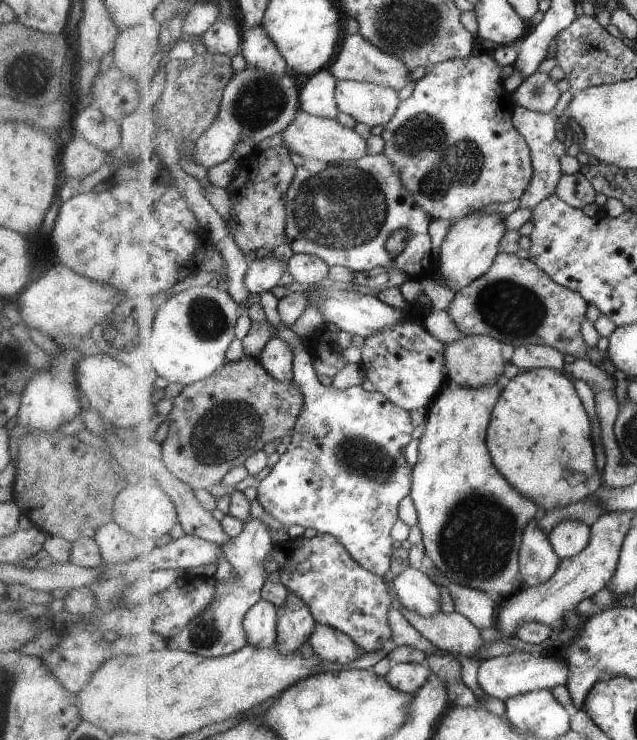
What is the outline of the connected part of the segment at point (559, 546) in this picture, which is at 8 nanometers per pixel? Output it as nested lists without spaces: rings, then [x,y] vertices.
[[[578,520],[561,521],[548,533],[554,551],[562,559],[570,559],[583,552],[591,540],[591,527]]]

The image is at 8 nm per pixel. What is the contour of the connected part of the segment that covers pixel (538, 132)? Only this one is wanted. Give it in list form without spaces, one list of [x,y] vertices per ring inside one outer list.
[[[516,106],[514,108],[513,120],[519,132],[529,143],[535,169],[529,186],[525,188],[523,196],[519,198],[520,203],[518,208],[528,207],[533,209],[536,204],[539,204],[539,202],[556,192],[560,178],[564,175],[563,170],[561,170],[561,158],[567,154],[567,146],[563,144],[561,136],[561,119],[553,115],[553,113],[540,113]]]

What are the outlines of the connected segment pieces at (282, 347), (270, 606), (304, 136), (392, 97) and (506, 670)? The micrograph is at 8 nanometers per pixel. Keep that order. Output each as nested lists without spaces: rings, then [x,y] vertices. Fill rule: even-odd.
[[[273,336],[267,343],[259,358],[260,363],[280,381],[291,381],[294,378],[294,356],[292,345],[282,338]]]
[[[261,599],[244,620],[248,642],[259,648],[273,646],[278,641],[278,608],[272,602]]]
[[[300,110],[296,119],[282,132],[285,146],[296,155],[326,163],[358,161],[367,150],[367,139],[361,138],[355,130],[341,124],[341,121],[309,114]]]
[[[354,80],[338,82],[336,99],[341,113],[347,113],[357,122],[363,122],[370,127],[381,126],[381,124],[385,126],[396,115],[401,102],[399,92],[394,88]]]
[[[515,650],[508,655],[498,655],[481,662],[477,680],[482,692],[497,697],[505,703],[508,698],[518,694],[525,694],[539,689],[554,689],[557,685],[567,685],[570,681],[570,674],[568,662],[561,655],[534,655],[531,652]]]

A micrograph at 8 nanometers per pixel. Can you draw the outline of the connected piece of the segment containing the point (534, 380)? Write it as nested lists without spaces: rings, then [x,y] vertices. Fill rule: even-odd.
[[[541,367],[540,369],[531,369],[519,373],[517,376],[513,377],[509,381],[505,381],[505,389],[501,393],[500,399],[492,412],[492,423],[490,424],[488,430],[488,447],[493,459],[493,464],[501,471],[501,474],[523,495],[531,500],[534,500],[542,509],[542,511],[552,511],[556,508],[565,508],[569,505],[573,505],[576,502],[582,501],[583,499],[589,499],[595,492],[597,492],[603,485],[605,485],[603,474],[599,473],[599,468],[597,468],[597,462],[595,462],[595,450],[593,450],[593,440],[591,439],[591,418],[577,394],[577,388],[573,384],[573,378],[567,375],[562,370],[550,369],[549,367]],[[565,472],[581,472],[586,476],[584,482],[580,482],[573,486]]]

